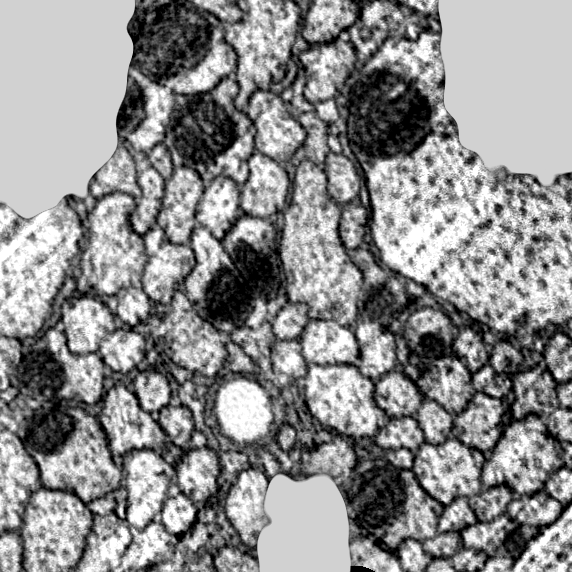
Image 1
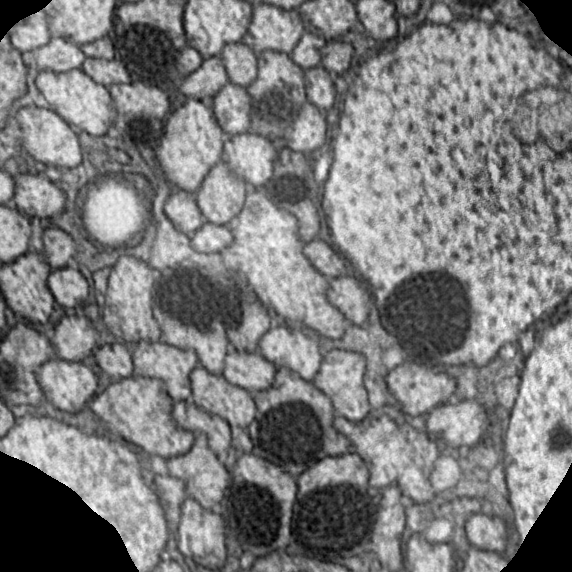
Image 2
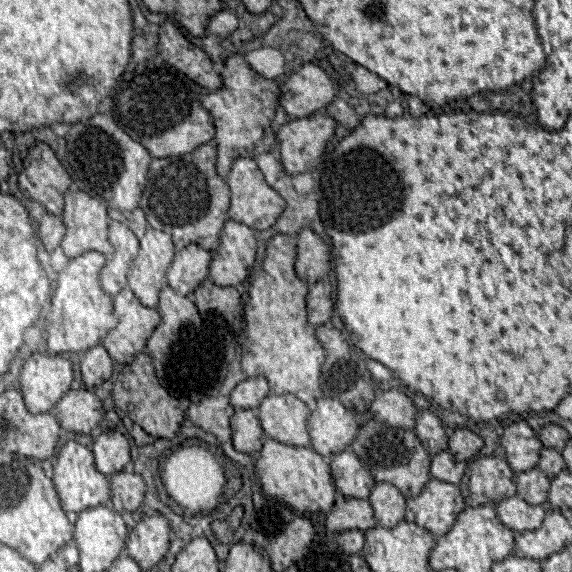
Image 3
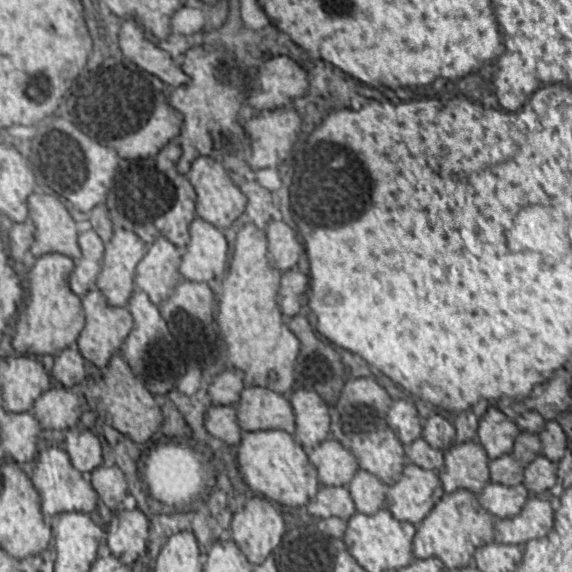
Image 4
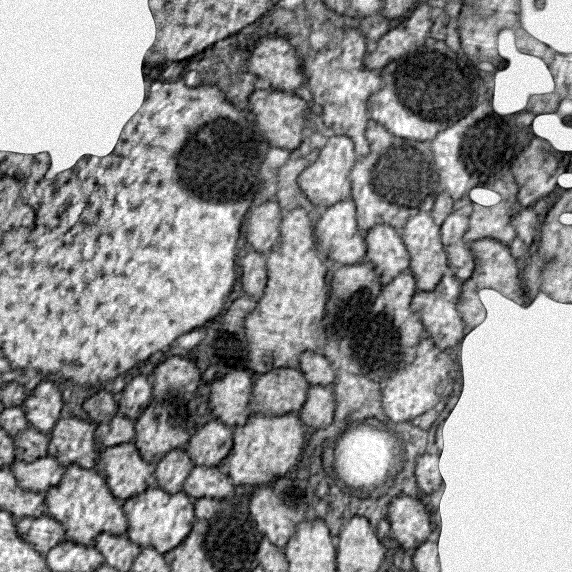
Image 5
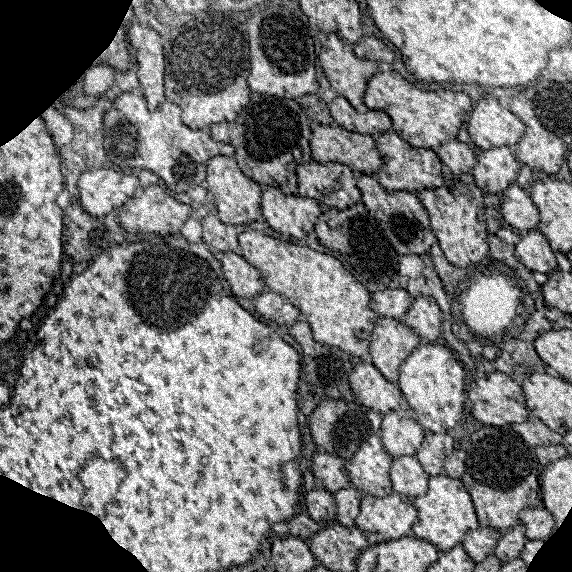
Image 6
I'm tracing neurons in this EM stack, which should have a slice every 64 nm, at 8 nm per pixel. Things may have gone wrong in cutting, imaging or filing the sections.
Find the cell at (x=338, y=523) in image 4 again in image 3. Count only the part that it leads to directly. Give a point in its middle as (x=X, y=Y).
(x=350, y=543)

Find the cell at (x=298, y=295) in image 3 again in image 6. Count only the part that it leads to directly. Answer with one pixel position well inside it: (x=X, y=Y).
(x=336, y=304)

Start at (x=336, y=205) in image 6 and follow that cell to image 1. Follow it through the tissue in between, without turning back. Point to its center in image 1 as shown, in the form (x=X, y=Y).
(x=219, y=205)

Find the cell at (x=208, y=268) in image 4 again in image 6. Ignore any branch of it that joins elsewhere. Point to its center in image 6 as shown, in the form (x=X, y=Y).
(x=293, y=217)

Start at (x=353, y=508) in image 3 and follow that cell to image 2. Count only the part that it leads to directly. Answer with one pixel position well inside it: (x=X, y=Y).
(x=205, y=82)

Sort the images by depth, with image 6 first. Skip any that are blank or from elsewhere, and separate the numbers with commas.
6, 4, 1, 5, 2, 3

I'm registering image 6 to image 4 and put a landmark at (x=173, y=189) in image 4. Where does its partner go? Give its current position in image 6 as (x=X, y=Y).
(x=251, y=152)

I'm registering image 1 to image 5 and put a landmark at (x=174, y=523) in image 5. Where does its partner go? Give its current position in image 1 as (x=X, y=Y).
(x=432, y=475)

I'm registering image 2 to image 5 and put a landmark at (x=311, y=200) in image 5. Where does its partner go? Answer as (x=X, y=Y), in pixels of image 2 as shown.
(x=338, y=350)

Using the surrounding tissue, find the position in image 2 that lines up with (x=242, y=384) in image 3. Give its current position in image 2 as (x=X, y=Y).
(x=210, y=250)

